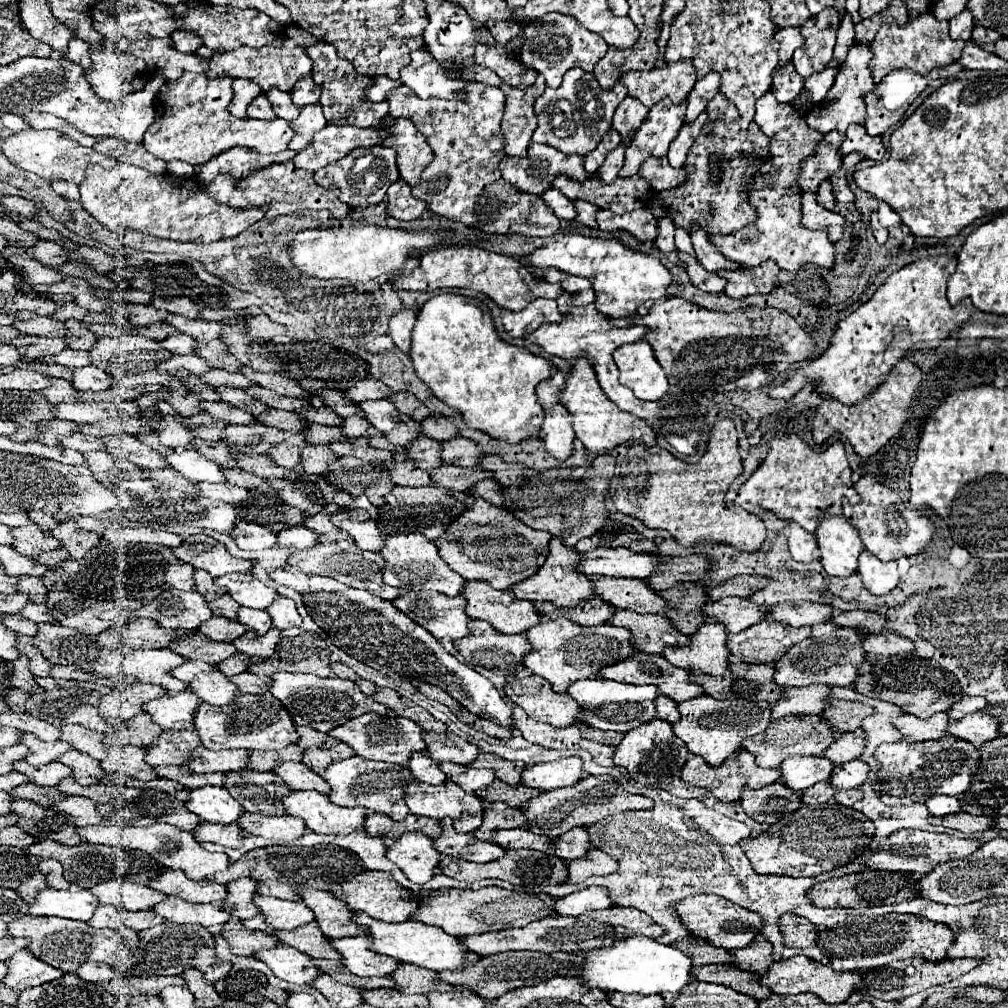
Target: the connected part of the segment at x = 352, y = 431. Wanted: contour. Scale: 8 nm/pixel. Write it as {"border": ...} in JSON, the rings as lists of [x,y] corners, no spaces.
{"border":[[[353,415],[353,417],[347,417],[343,423],[341,423],[341,429],[345,435],[349,435],[349,439],[359,439],[359,437],[367,437],[367,429],[371,425],[359,417],[359,415]]]}

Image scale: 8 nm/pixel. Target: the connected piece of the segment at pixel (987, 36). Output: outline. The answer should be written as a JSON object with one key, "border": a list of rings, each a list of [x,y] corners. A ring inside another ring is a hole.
{"border":[[[975,27],[971,37],[971,41],[979,45],[993,45],[997,39],[999,39],[999,33],[995,29],[985,29],[985,27]]]}

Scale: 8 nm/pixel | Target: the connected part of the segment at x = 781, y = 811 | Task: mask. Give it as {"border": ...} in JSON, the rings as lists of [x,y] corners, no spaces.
{"border":[[[771,783],[761,789],[743,789],[739,801],[751,819],[769,825],[803,807],[801,795],[787,789],[783,783]]]}

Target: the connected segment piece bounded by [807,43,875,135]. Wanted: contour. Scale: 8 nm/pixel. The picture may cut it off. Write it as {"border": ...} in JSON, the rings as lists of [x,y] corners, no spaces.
{"border":[[[853,45],[847,53],[845,63],[841,65],[841,71],[835,79],[835,85],[831,87],[831,91],[827,93],[827,97],[817,103],[811,113],[807,115],[807,123],[809,127],[817,129],[817,131],[839,131],[841,135],[845,135],[847,127],[857,123],[857,125],[865,125],[865,93],[875,89],[873,77],[871,77],[871,69],[869,69],[869,61],[871,61],[871,49],[869,45]]]}

